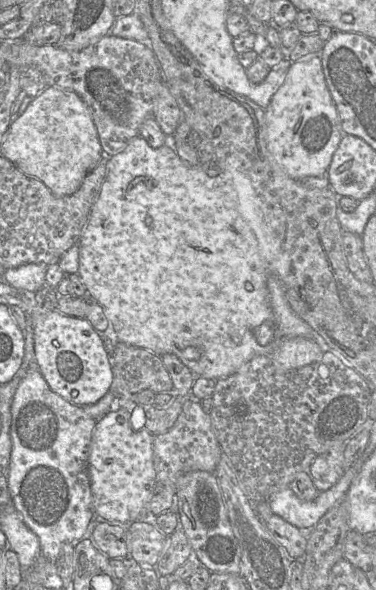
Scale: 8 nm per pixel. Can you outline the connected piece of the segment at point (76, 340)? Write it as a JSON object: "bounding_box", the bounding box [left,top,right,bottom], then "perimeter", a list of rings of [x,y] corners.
{"bounding_box":[28,310,113,406],"perimeter":[[[53,310],[46,315],[28,315],[34,333],[36,362],[52,391],[78,406],[95,404],[110,391],[113,372],[109,353],[99,333],[86,318]]]}

